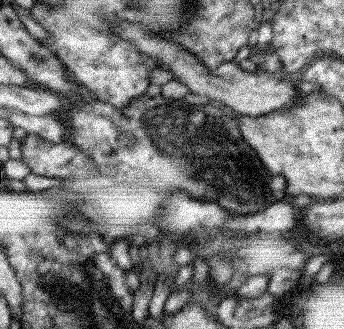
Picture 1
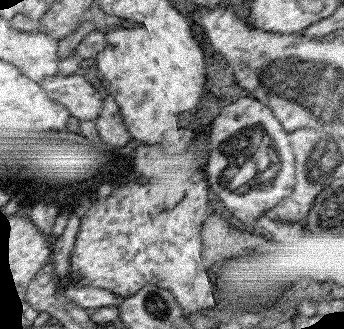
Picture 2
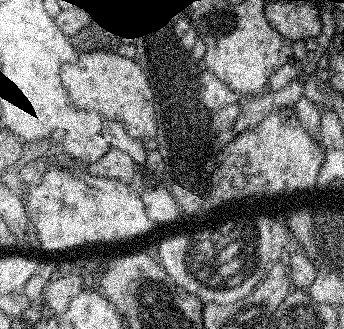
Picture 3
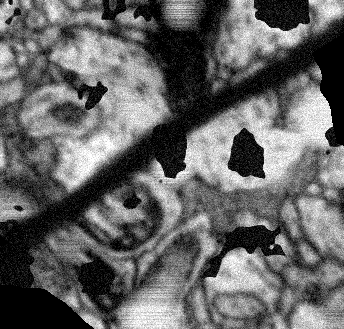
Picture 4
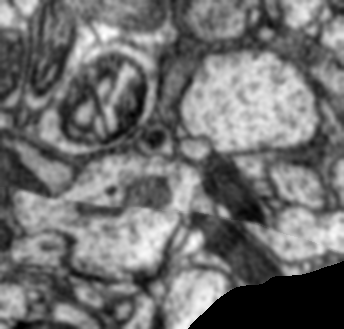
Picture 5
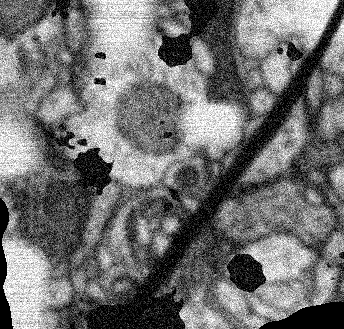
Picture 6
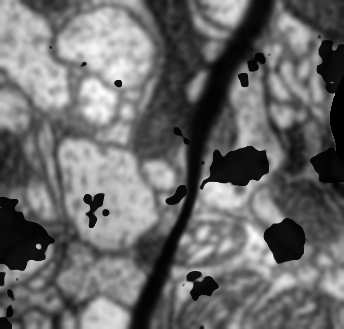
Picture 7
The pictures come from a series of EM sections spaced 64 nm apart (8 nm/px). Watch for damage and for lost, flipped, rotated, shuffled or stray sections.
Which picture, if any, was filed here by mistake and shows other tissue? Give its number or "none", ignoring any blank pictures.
1

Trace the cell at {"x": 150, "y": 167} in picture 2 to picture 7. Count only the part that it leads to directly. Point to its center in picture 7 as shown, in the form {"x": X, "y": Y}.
{"x": 158, "y": 175}

